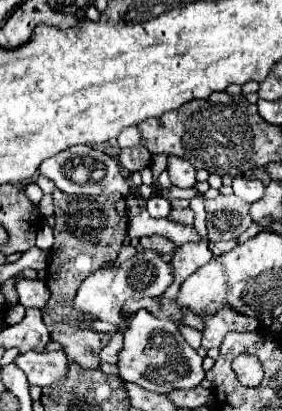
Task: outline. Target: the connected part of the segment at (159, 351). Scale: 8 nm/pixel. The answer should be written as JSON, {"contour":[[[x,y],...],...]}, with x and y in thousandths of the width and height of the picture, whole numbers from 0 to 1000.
{"contour":[[[525,754],[482,759],[454,783],[454,798],[440,808],[440,842],[418,856],[411,895],[418,915],[440,929],[468,929],[567,959],[624,944],[695,944],[723,925],[716,871],[688,847],[660,837],[624,788],[603,788],[603,779],[567,779]]]}

